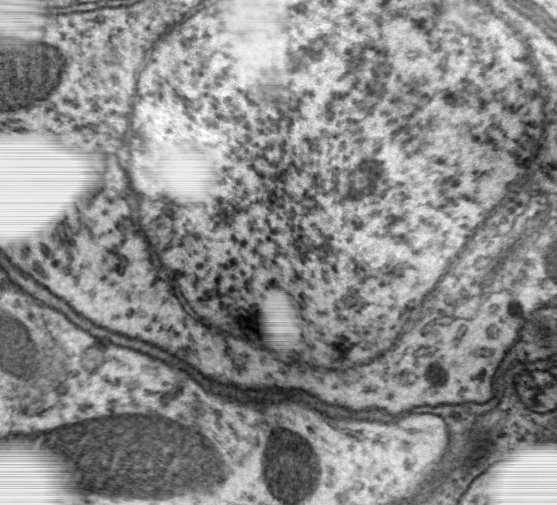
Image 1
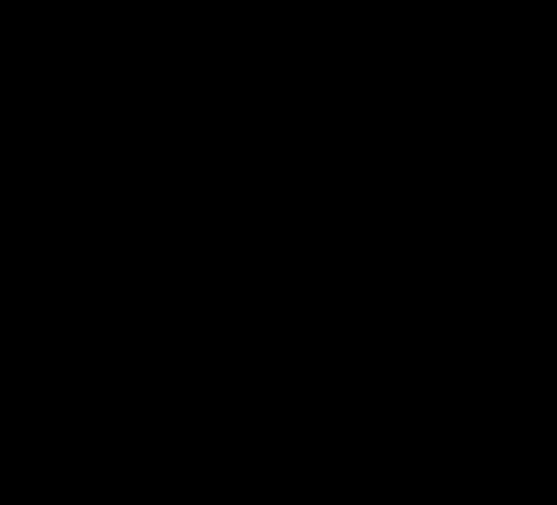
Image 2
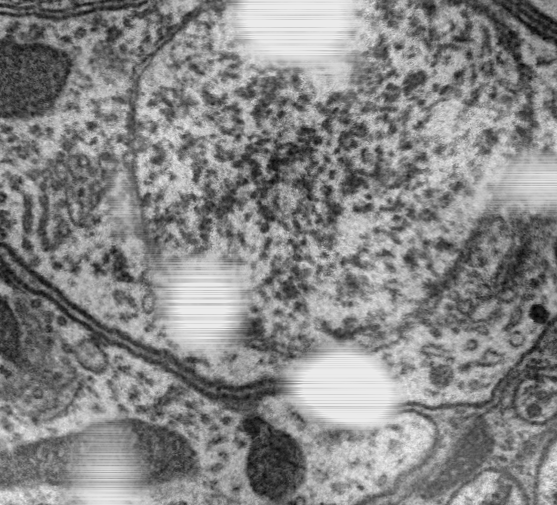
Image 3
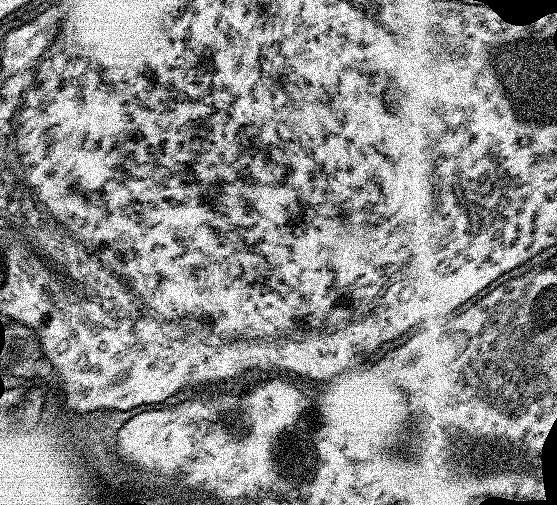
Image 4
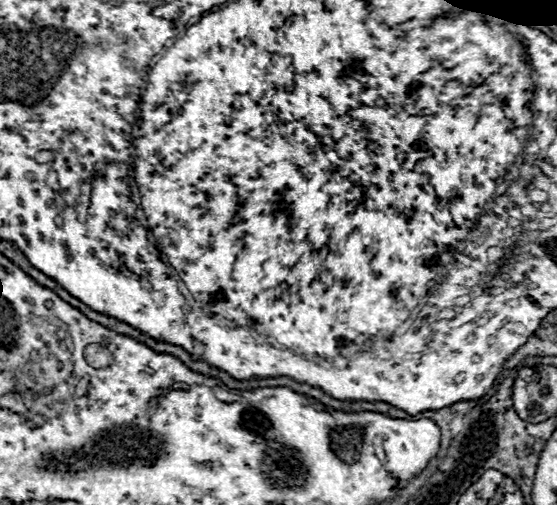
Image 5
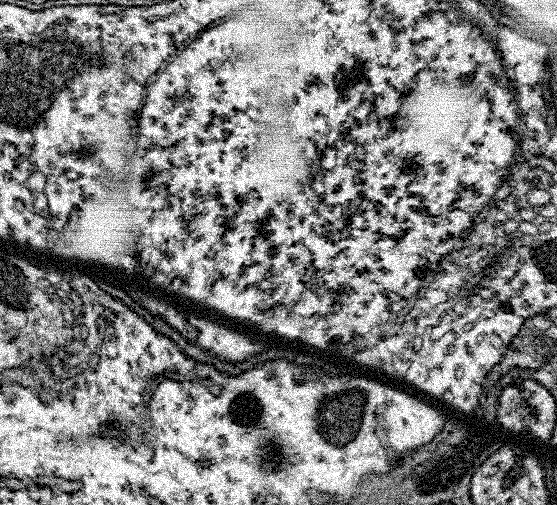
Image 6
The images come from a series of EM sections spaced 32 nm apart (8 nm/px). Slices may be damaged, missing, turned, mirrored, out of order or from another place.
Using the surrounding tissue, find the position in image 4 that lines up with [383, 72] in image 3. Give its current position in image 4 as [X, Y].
[184, 65]

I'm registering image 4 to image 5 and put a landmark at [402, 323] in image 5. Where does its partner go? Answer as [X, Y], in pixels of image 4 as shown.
[156, 309]

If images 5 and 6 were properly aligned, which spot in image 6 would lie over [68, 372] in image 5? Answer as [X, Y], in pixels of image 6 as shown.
[80, 342]

